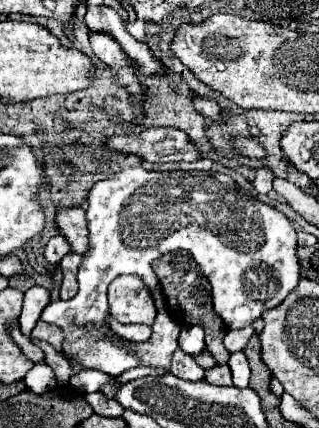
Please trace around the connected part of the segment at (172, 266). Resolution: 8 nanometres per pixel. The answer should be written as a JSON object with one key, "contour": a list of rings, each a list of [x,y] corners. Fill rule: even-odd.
{"contour":[[[177,250],[177,252],[169,252],[163,254],[161,258],[157,258],[153,262],[153,270],[161,280],[163,292],[169,298],[167,304],[167,312],[177,320],[177,322],[185,322],[185,324],[199,324],[205,328],[205,344],[207,350],[213,352],[217,364],[227,364],[229,360],[229,352],[223,346],[223,336],[225,336],[225,324],[223,320],[215,314],[213,310],[213,300],[211,300],[211,284],[209,280],[201,274],[199,266],[195,264],[193,256],[185,250]]]}

